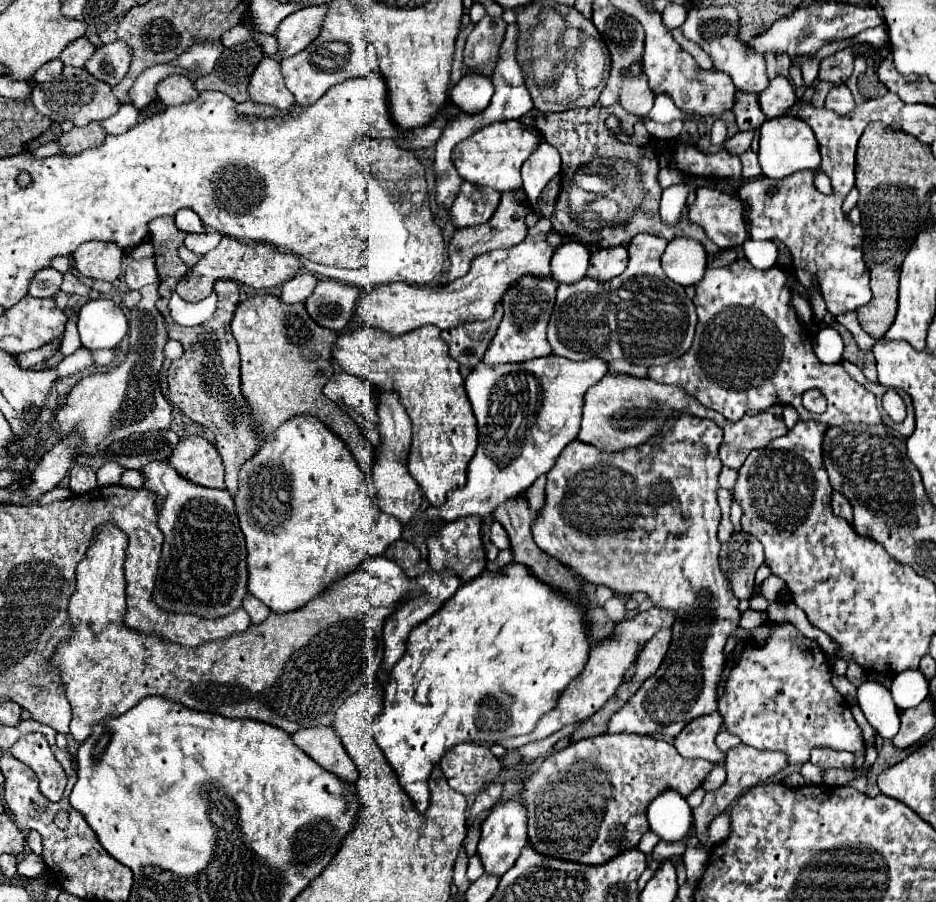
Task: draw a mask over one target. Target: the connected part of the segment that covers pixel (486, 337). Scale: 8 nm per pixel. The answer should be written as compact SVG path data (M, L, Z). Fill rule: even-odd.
M498 306L498 310L494 312L494 316L490 320L470 322L466 326L462 324L462 326L444 330L442 338L448 342L452 358L460 366L474 368L476 362L482 360L482 354L484 354L492 334L496 332L500 320L502 320L502 306Z

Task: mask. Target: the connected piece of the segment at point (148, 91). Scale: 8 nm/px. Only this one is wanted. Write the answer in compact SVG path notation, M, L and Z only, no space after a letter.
M160 64L160 66L152 66L148 70L144 70L134 86L130 88L130 104L136 108L136 110L142 110L150 100L156 98L156 84L170 76L170 74L184 74L184 70L180 68L172 68L168 64Z

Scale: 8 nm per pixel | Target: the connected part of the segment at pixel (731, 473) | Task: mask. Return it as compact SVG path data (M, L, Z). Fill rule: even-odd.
M722 466L720 478L718 478L720 488L728 488L728 490L732 490L732 486L734 486L734 482L736 482L736 476L738 476L738 472L736 472L734 468L726 468L726 466Z

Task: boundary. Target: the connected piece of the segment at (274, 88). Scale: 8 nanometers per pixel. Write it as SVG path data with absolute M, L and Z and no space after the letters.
M262 58L254 70L248 84L250 100L254 104L274 106L278 110L290 110L294 106L294 94L286 88L286 82L280 72L280 62L274 58Z

